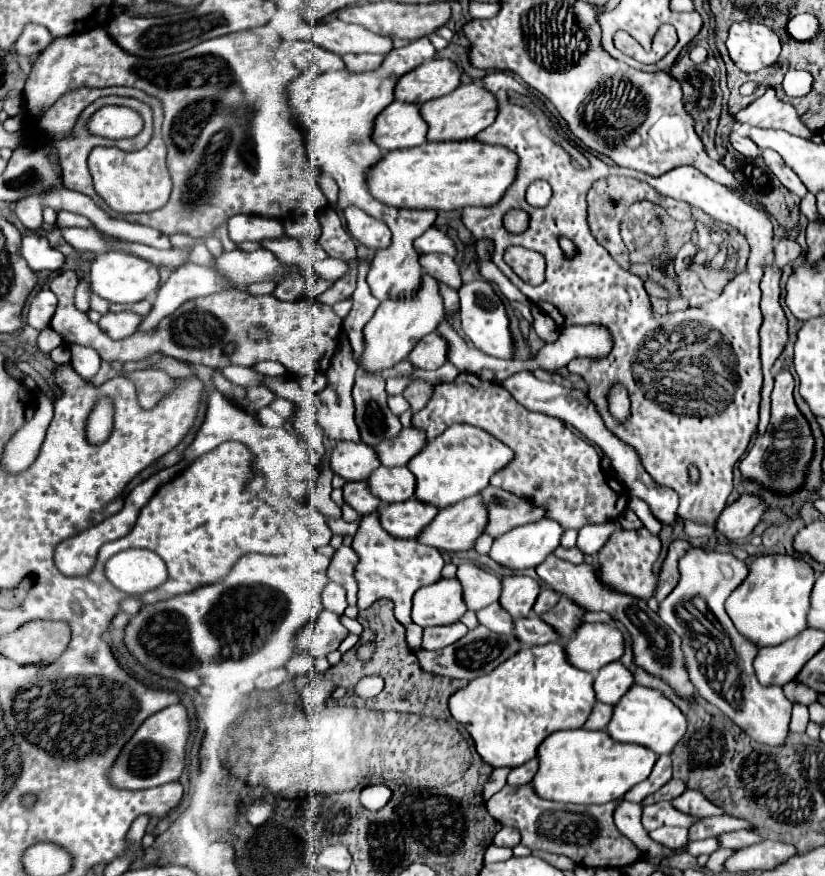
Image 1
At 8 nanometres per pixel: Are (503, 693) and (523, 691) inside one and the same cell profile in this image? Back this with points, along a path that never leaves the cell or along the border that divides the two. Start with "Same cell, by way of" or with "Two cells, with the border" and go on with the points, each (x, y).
Same cell, by way of (512, 689)

